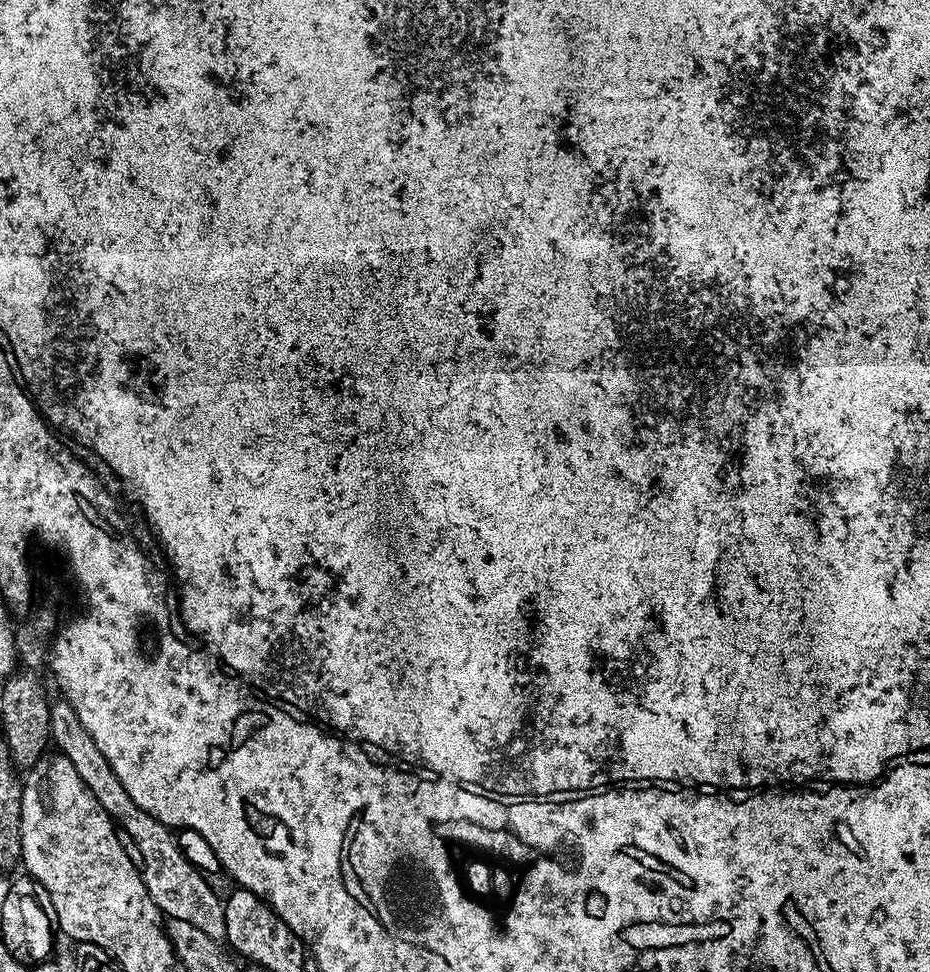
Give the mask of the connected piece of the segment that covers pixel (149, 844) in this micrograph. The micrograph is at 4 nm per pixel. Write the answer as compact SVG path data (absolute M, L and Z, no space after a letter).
M60 698L57 701L52 704L50 710L51 743L55 747L56 744L60 747L57 748L59 755L70 758L70 762L74 762L74 770L78 770L78 778L82 778L82 782L94 794L97 802L106 809L108 815L122 831L130 834L130 838L134 838L138 844L145 867L142 871L144 885L150 898L154 898L154 902L167 919L182 919L190 922L191 926L200 927L210 938L223 941L226 930L224 900L216 896L214 890L210 890L210 886L206 886L199 868L184 856L174 839L173 829L158 822L158 818L146 814L146 810L142 810L132 801L130 794L126 794L110 762L106 762L102 750L94 746L94 738L86 734L86 726L78 722L78 714L68 705L67 700Z

